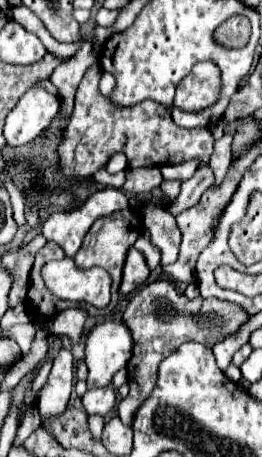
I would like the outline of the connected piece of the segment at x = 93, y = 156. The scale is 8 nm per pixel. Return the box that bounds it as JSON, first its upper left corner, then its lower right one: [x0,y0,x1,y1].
[58,64,214,182]

